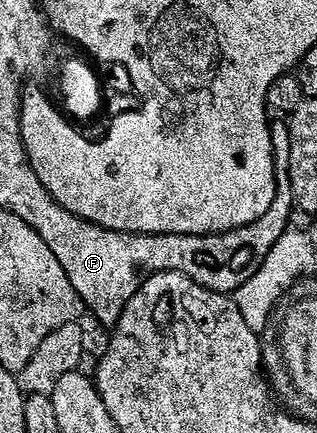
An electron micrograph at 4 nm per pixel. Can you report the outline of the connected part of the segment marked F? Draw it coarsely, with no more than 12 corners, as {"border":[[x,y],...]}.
{"border":[[64,214],[64,263],[104,328],[147,278],[208,282],[208,240]]}

